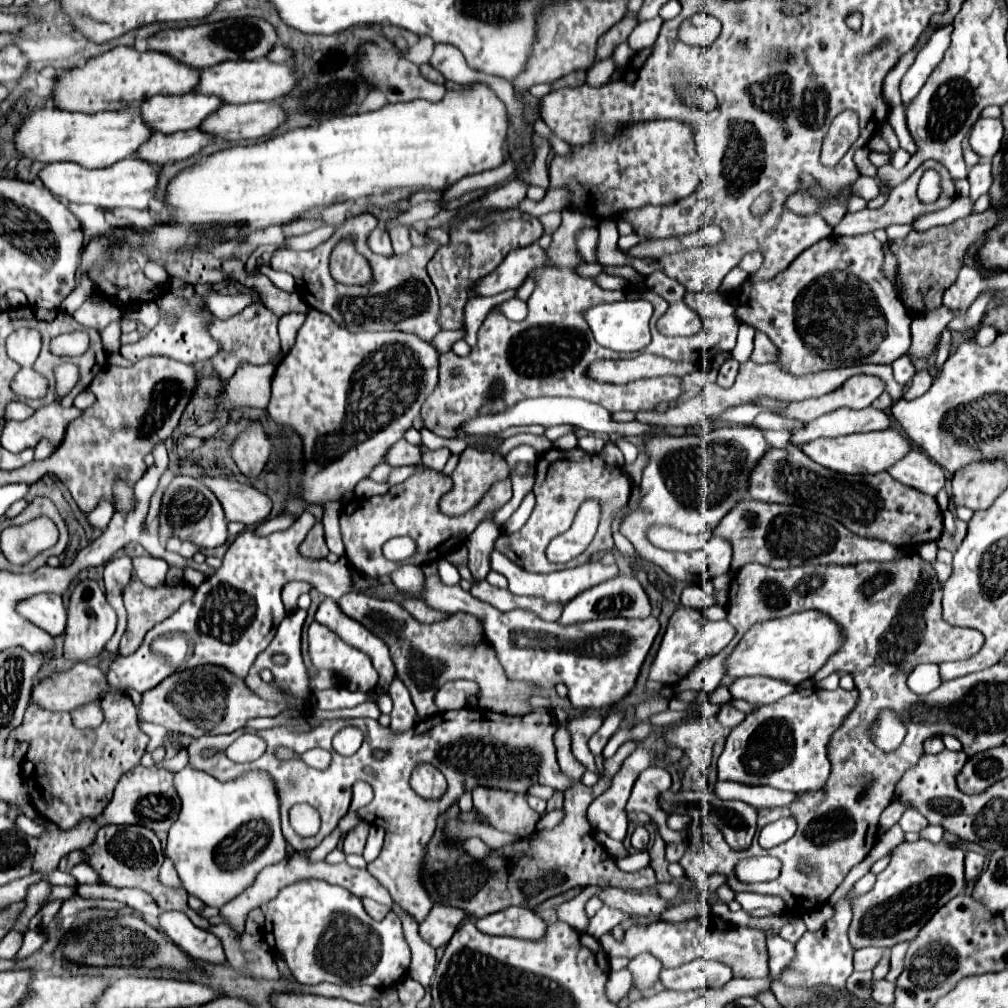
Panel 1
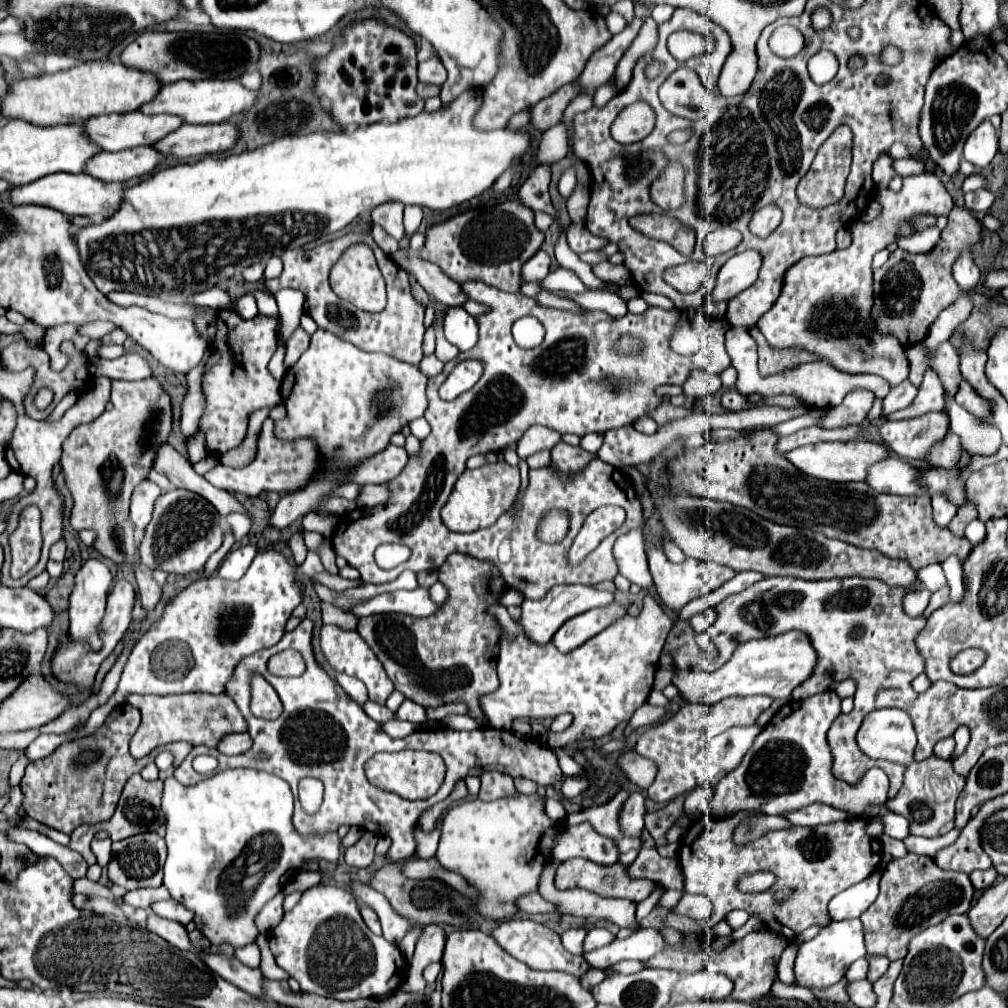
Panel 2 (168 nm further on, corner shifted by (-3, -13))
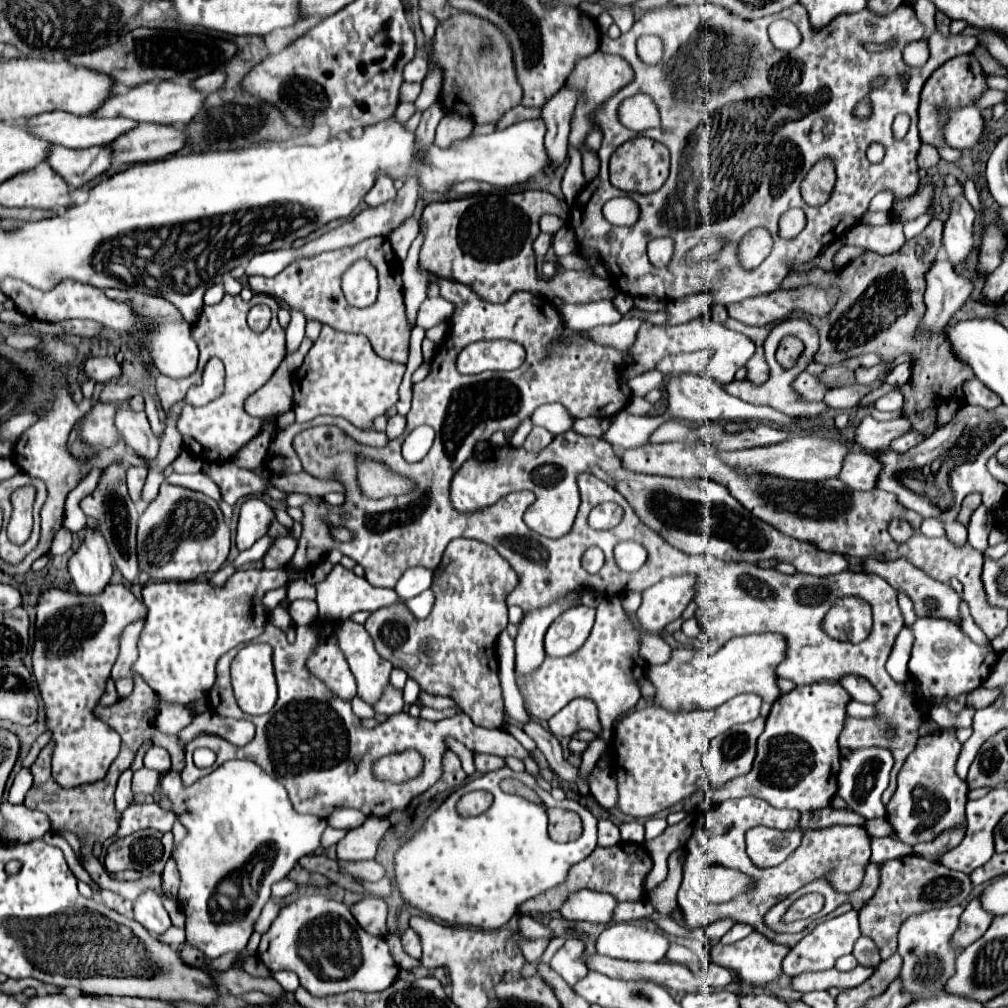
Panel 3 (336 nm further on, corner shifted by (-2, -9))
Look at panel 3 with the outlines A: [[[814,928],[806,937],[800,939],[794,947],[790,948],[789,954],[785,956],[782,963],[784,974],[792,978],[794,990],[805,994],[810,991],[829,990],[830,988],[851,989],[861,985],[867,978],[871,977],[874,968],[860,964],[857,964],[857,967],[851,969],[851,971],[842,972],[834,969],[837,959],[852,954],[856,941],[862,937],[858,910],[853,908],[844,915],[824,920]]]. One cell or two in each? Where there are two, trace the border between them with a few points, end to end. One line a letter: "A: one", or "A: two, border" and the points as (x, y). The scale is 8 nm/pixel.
A: two, border (833, 968), (801, 972), (791, 977)

